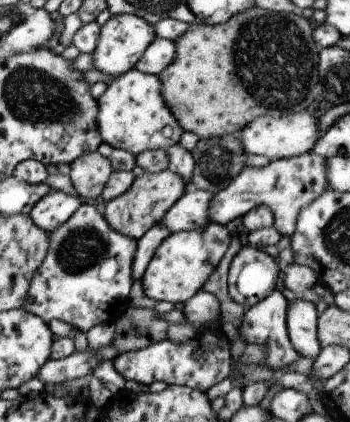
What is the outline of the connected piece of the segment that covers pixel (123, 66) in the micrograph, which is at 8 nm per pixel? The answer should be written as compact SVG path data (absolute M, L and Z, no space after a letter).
M129 13L117 16L110 15L105 23L100 26L95 50L90 54L93 57L94 69L112 74L114 77L122 75L134 68L143 51L155 37L152 24L140 16Z

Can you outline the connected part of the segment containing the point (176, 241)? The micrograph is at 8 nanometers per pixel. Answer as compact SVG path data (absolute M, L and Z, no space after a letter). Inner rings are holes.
M217 224L171 233L155 249L155 254L140 278L145 296L156 301L165 300L171 304L184 304L201 290L207 277L215 270L217 262L227 250L230 237L224 225Z

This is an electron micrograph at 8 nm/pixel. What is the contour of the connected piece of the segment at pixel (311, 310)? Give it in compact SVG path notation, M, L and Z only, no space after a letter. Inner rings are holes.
M296 298L294 304L288 304L286 310L286 331L289 342L299 357L314 358L322 349L316 331L315 306L309 301Z

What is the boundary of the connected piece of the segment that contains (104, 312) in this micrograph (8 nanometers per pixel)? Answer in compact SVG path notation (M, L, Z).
M94 202L81 203L63 224L48 233L47 252L30 280L21 308L38 316L45 324L57 318L81 332L87 332L96 324L114 322L129 307L127 294L132 284L131 265L135 247L136 240L115 232L94 209Z

